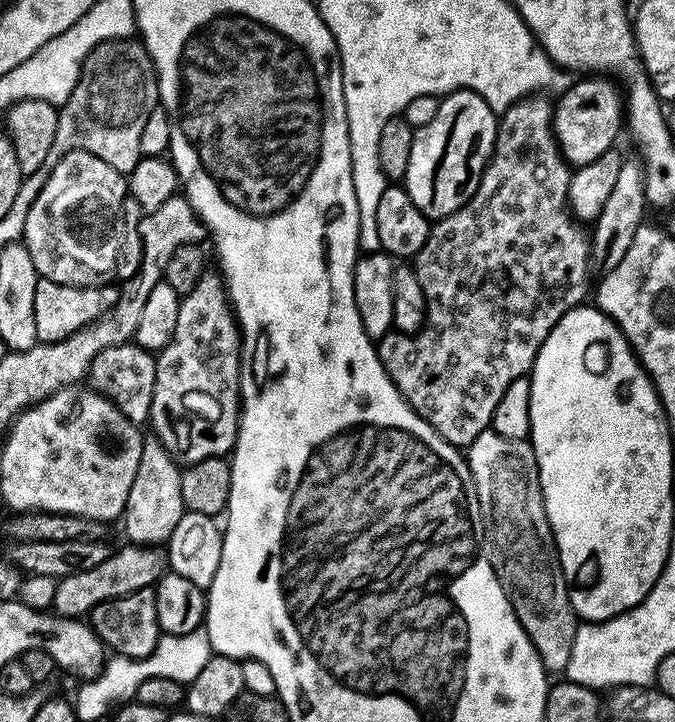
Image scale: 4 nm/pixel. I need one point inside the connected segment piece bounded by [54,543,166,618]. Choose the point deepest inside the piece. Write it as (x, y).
(138, 566)

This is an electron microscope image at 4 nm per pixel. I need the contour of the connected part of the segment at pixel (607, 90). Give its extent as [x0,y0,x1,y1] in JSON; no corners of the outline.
[552,74,626,166]

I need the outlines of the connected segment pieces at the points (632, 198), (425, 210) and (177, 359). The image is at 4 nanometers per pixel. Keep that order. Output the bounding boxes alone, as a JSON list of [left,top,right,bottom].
[[588,159,645,277],[403,92,497,218],[150,274,242,466]]

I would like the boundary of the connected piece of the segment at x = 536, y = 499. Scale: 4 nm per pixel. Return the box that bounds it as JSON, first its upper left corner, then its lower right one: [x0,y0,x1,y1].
[466,430,578,674]

